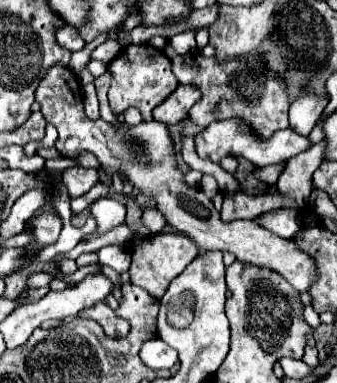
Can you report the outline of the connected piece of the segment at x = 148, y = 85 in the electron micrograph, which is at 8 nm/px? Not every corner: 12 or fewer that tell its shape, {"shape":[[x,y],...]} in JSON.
{"shape":[[127,45],[107,65],[109,103],[145,121],[179,85],[169,57]]}

